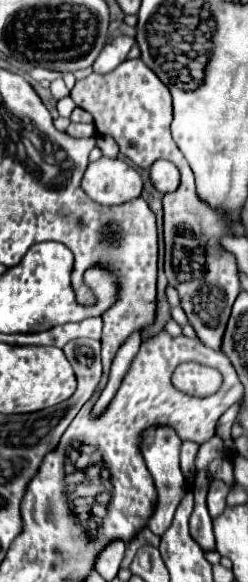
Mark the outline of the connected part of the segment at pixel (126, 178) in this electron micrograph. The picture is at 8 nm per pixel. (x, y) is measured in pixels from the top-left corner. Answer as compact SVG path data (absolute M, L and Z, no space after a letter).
M100 157L88 165L82 189L100 205L122 205L140 197L142 179L126 161Z

